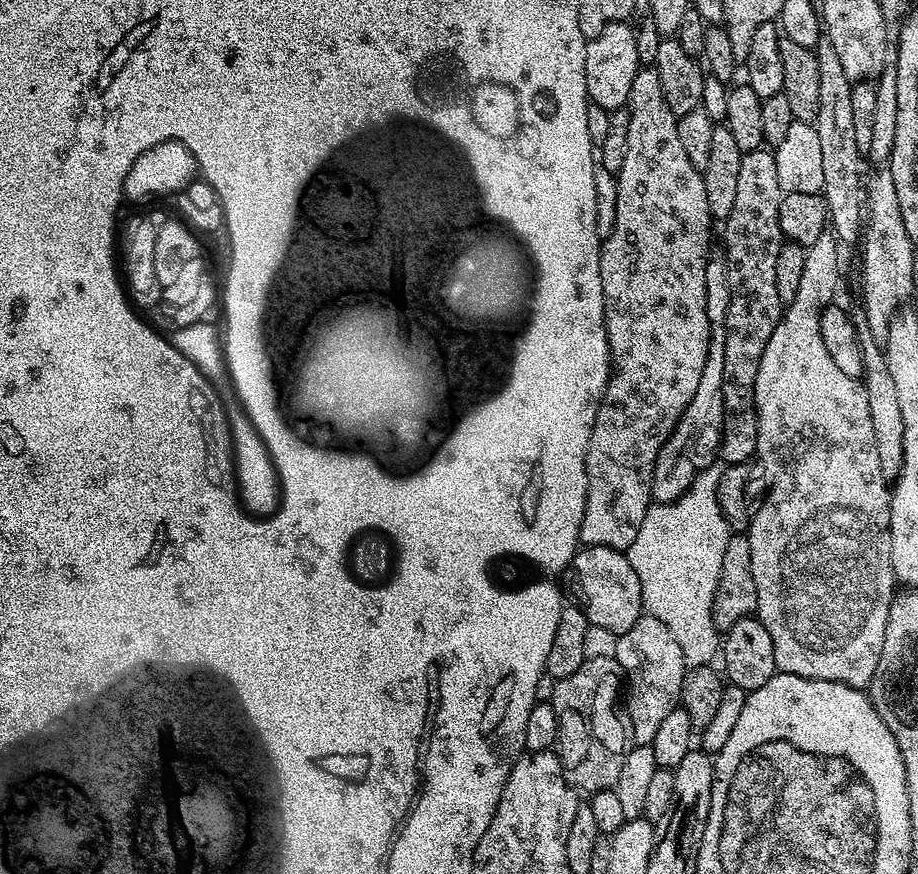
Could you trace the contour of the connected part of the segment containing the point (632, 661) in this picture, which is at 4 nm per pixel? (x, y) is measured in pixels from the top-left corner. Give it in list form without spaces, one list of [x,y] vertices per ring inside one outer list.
[[[644,614],[638,622],[634,622],[634,626],[630,626],[630,630],[626,630],[626,634],[618,637],[615,658],[626,677],[626,724],[630,729],[631,743],[651,744],[666,714],[678,707],[686,671],[682,650],[674,634],[670,634],[670,630],[666,630],[658,618]]]

